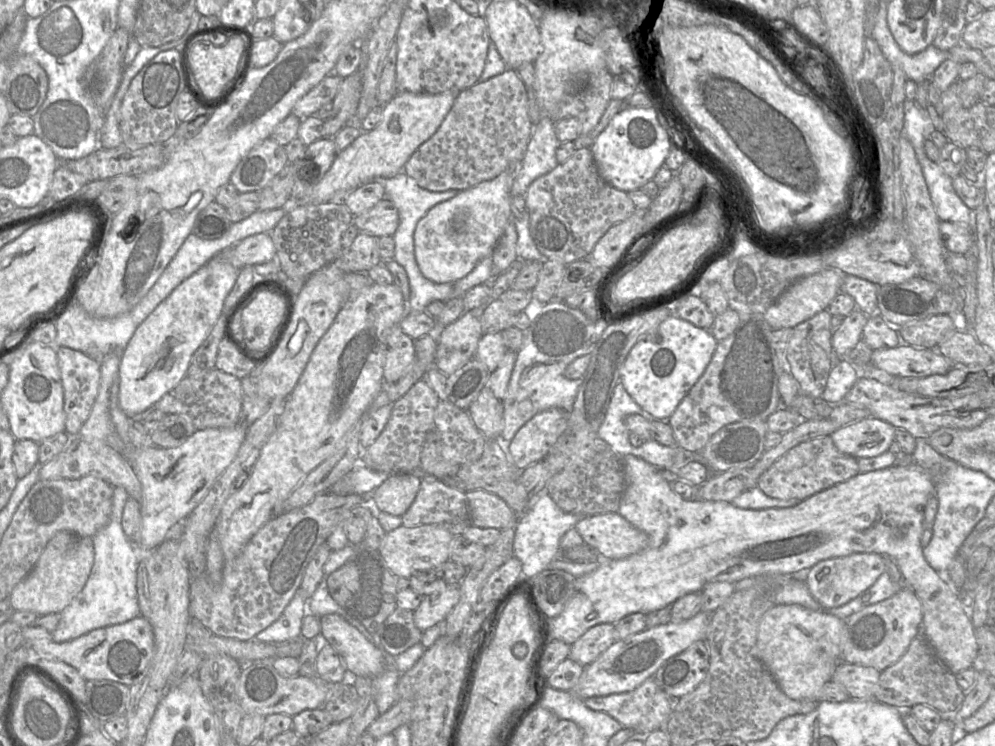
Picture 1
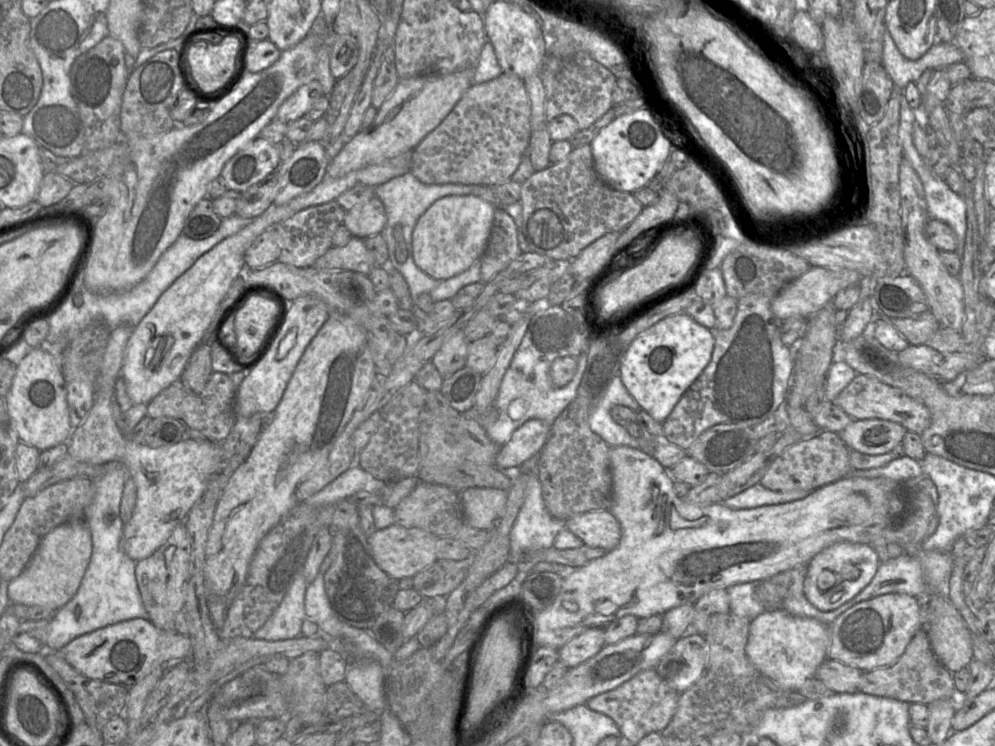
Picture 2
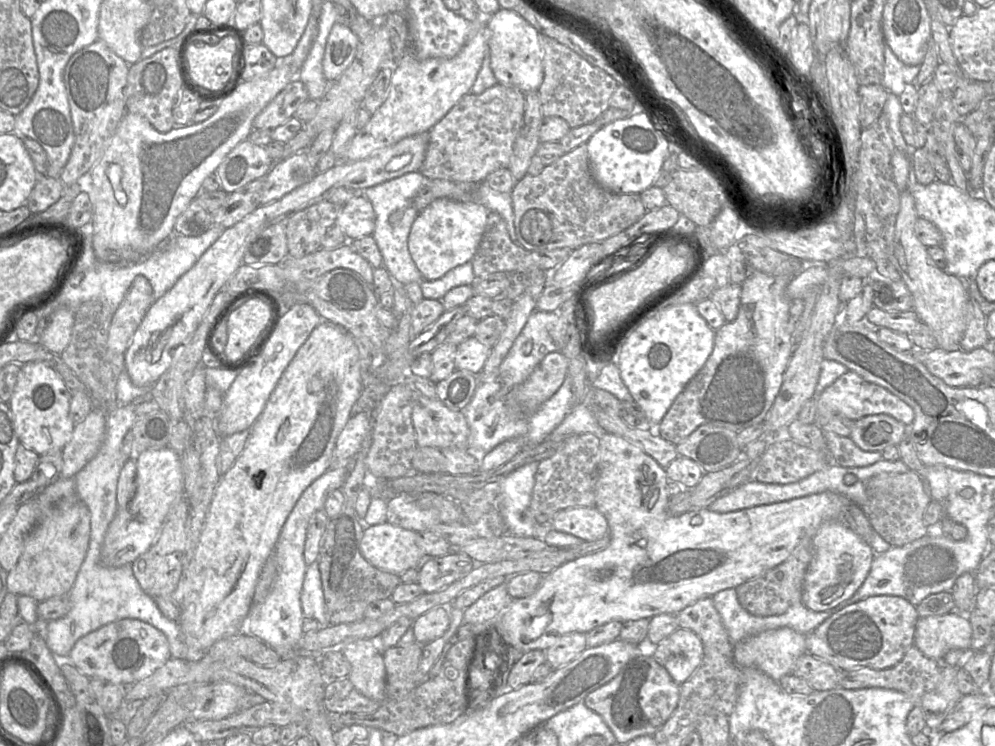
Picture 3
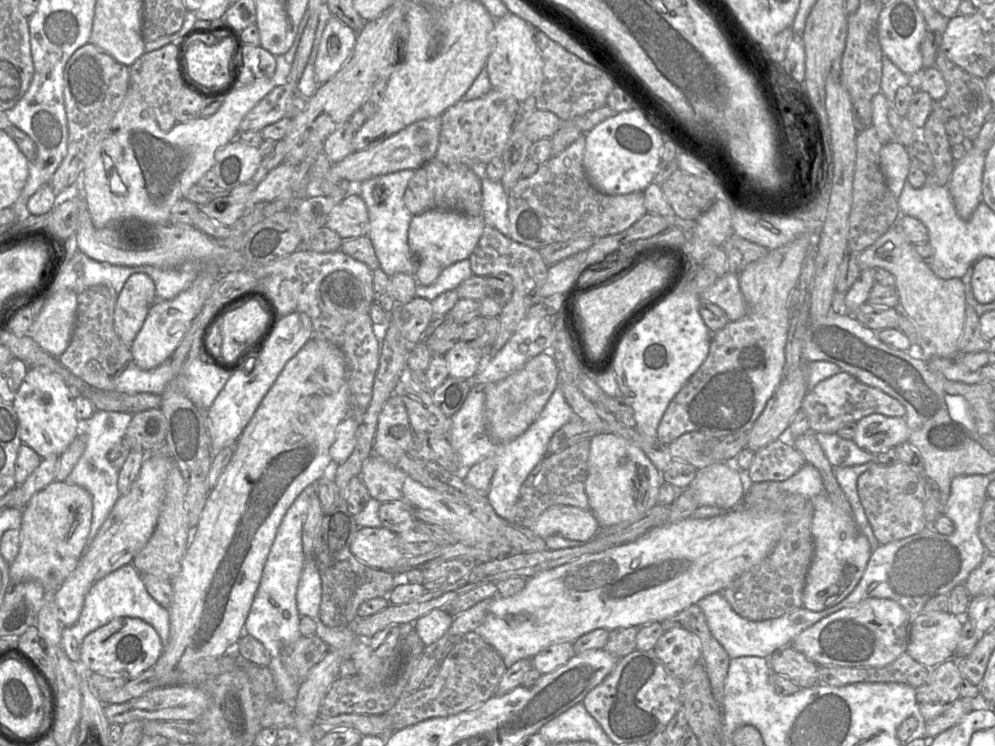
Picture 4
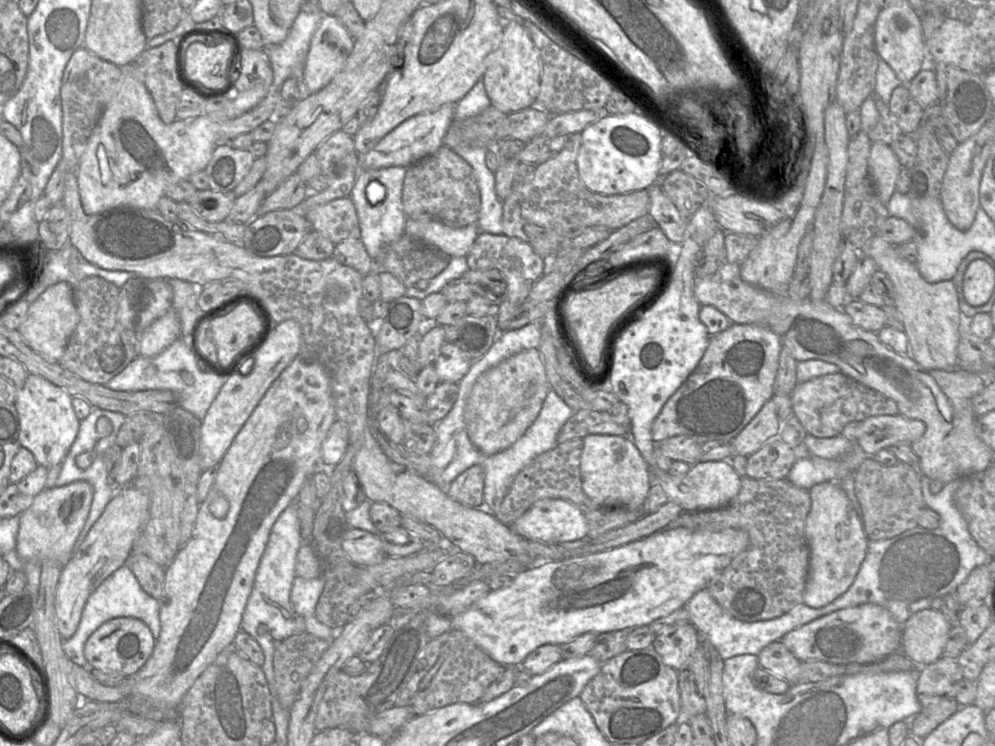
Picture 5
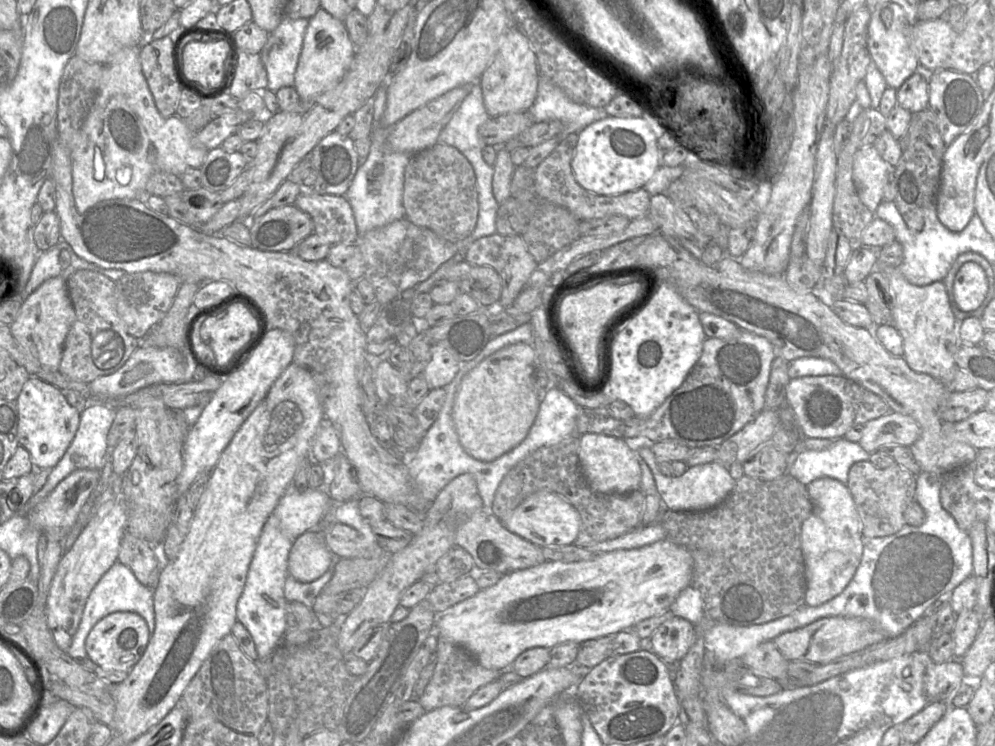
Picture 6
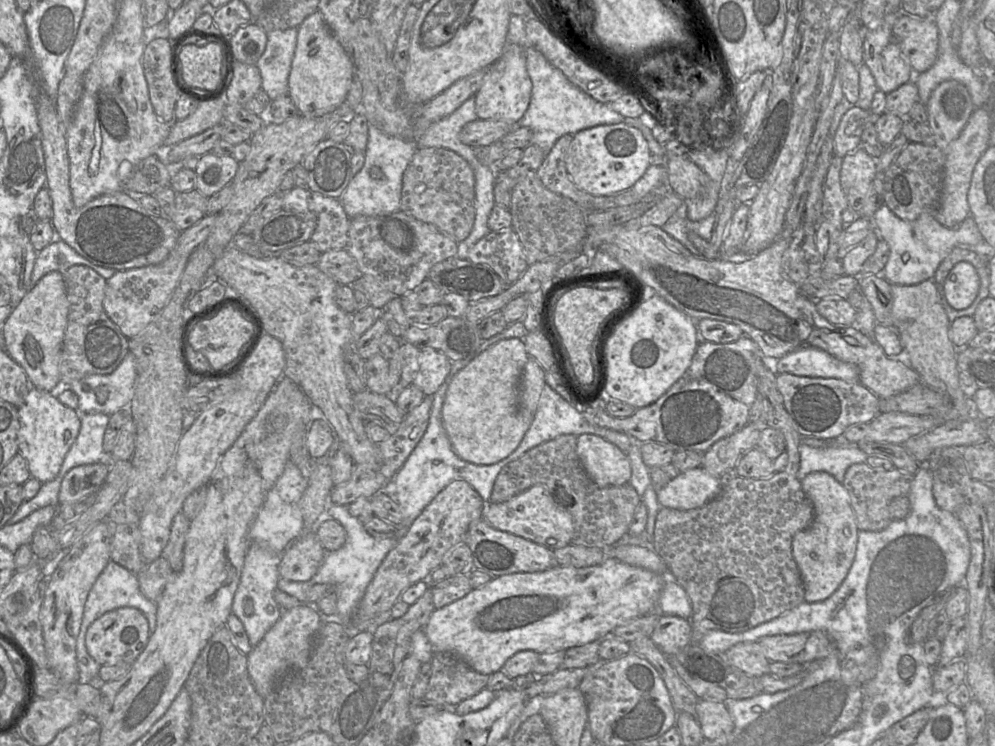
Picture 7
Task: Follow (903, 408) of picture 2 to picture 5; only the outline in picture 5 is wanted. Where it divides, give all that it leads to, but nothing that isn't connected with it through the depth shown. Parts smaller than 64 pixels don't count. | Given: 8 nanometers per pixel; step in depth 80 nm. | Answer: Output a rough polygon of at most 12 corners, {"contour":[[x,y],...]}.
{"contour":[[842,372],[797,383],[808,434],[899,414],[895,401]]}

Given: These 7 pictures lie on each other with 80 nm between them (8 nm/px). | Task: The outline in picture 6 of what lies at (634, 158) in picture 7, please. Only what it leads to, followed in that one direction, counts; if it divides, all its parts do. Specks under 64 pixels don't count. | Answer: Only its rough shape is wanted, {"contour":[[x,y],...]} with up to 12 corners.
{"contour":[[642,117],[578,133],[571,168],[600,196],[643,188],[661,166]]}

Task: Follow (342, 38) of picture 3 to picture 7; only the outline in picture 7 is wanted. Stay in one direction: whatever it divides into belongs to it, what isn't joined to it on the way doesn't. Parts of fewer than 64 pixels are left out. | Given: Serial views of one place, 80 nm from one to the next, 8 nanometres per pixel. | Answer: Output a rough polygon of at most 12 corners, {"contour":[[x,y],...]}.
{"contour":[[317,10],[298,27],[288,94],[298,114],[345,100],[352,59]]}

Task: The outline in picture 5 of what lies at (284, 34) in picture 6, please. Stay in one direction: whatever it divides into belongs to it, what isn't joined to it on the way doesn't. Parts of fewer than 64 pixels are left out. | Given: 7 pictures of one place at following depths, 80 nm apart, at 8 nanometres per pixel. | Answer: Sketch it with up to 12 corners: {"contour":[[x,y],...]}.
{"contour":[[300,11],[287,37],[264,47],[272,88],[298,80],[300,99],[311,37],[323,13]]}

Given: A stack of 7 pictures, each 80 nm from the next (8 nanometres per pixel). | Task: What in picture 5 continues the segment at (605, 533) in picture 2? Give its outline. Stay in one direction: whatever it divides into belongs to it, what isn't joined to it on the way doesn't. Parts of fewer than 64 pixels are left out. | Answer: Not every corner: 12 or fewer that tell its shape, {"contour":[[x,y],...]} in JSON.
{"contour":[[538,500],[508,526],[550,544],[587,539],[584,514]]}

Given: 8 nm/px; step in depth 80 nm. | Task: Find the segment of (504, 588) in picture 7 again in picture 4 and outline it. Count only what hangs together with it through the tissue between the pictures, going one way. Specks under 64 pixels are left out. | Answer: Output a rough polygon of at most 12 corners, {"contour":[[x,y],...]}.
{"contour":[[785,518],[664,523],[496,595],[508,668],[661,622],[759,564]]}

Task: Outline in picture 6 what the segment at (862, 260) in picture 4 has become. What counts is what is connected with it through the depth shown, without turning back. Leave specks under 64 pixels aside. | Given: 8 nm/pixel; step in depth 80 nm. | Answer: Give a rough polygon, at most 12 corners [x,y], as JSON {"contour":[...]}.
{"contour":[[882,271],[904,360],[951,383],[960,341],[945,284]]}

